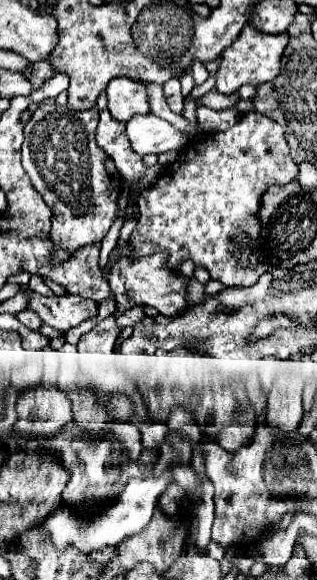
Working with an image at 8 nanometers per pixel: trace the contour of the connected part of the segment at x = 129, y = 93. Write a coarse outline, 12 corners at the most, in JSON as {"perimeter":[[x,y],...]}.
{"perimeter":[[115,77],[107,85],[109,111],[117,121],[149,113],[141,83]]}

